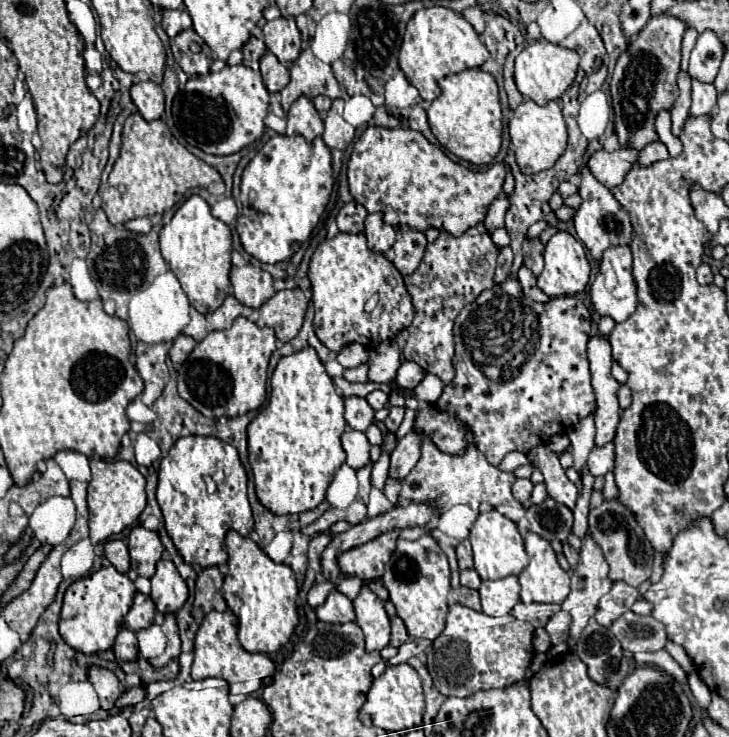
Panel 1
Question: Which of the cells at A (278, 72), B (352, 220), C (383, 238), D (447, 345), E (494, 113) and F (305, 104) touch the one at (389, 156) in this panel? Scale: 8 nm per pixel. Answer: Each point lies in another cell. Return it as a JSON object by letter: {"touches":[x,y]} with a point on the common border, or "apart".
{"A":"apart","B":{"touches":[362,205]},"C":{"touches":[383,218]},"D":{"touches":[463,232]},"E":{"touches":[474,166]},"F":"apart"}

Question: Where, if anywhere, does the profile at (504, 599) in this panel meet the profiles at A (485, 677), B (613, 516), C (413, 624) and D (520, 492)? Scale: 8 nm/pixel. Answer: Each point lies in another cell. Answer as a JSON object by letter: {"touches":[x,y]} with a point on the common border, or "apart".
{"A":{"touches":[495,616]},"B":"apart","C":"apart","D":"apart"}

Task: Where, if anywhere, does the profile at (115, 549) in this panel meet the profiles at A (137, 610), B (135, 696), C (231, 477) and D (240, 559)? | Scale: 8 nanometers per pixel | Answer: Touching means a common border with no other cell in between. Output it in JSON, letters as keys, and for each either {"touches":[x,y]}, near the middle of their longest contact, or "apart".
{"A":"apart","B":"apart","C":"apart","D":"apart"}

